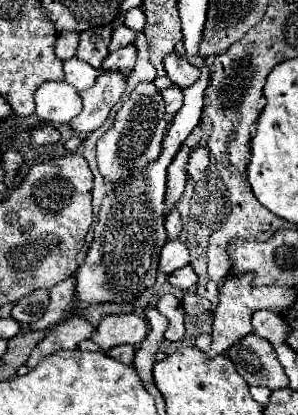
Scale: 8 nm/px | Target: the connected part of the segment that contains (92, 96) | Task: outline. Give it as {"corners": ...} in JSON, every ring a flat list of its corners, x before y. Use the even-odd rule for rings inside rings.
{"corners":[[104,71,96,79,94,87,80,93,84,107,82,113,70,121,70,127,76,133,90,133,98,129,106,121,110,109,120,101,124,89,126,77,120,71]]}

